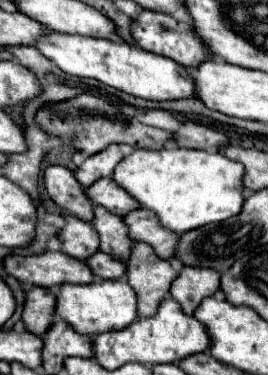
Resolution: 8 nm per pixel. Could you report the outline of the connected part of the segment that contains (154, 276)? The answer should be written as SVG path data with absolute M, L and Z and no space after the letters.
M134 241L126 267L128 283L138 295L138 315L154 317L160 301L170 295L170 285L178 277L176 267L156 257L154 249L140 241Z

